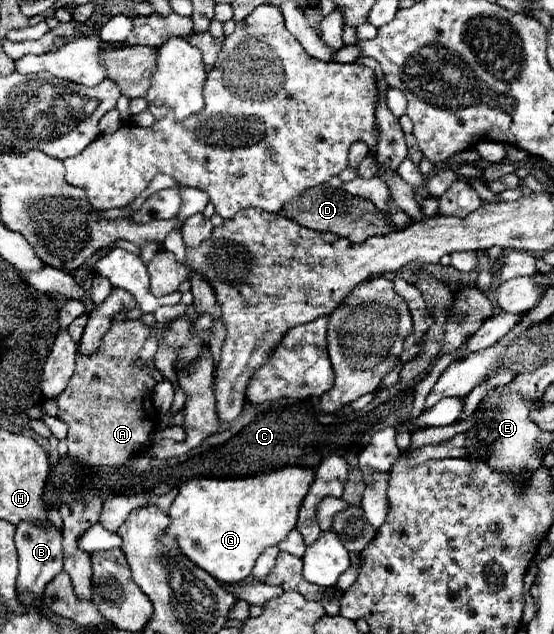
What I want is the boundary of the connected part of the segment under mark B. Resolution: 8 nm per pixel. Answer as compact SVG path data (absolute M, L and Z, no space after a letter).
M20 523L16 529L16 549L20 557L20 575L16 579L18 595L40 597L48 581L54 579L62 571L62 537L60 531L50 525L46 531L32 523Z

